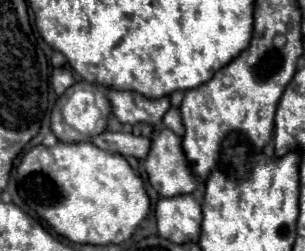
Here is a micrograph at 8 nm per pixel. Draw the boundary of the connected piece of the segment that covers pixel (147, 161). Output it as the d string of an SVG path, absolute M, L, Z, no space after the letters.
M160 128L152 134L150 152L144 158L144 170L152 188L160 196L192 194L198 188L198 180L180 148L180 136L168 128Z

